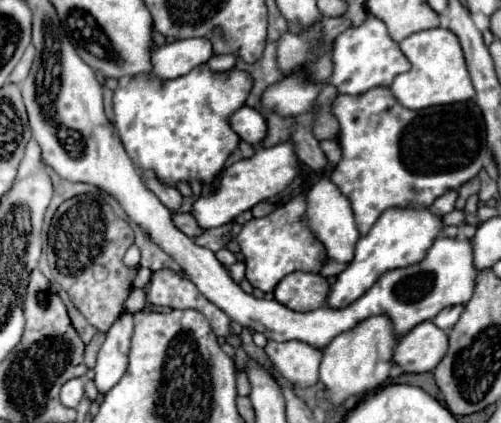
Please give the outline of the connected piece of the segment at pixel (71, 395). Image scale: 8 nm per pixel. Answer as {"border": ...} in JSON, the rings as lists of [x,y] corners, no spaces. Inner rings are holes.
{"border":[[[71,379],[61,387],[61,403],[65,407],[77,407],[83,397],[83,379]]]}

